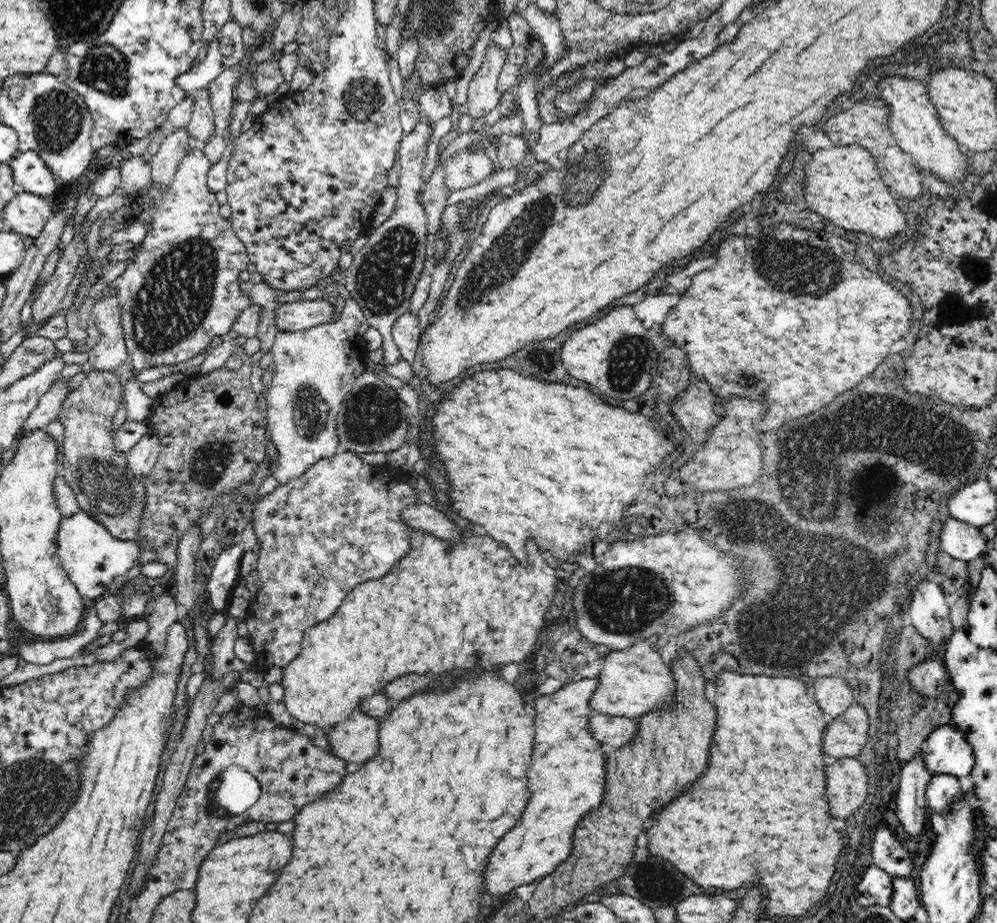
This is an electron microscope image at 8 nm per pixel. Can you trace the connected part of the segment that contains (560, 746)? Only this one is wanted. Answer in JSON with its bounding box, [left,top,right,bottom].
[484,678,606,898]

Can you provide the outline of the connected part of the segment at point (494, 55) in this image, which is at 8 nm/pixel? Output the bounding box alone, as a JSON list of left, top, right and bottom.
[467,45,507,118]

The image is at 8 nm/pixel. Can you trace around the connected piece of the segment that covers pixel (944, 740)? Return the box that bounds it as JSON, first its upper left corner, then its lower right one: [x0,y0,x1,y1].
[920,722,974,778]

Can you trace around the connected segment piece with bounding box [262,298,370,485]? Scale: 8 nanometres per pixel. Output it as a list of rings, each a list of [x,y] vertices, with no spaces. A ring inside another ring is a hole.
[[[346,299],[340,317],[331,323],[313,326],[308,330],[276,333],[271,352],[274,360],[273,379],[268,388],[264,388],[262,398],[265,398],[267,410],[267,429],[278,450],[278,464],[273,468],[273,476],[279,485],[285,485],[289,480],[298,478],[312,465],[323,458],[336,454],[340,446],[336,434],[337,414],[346,395],[350,392],[356,379],[363,374],[364,360],[368,356],[368,347],[364,334],[370,328],[369,322],[362,317],[358,303]]]

